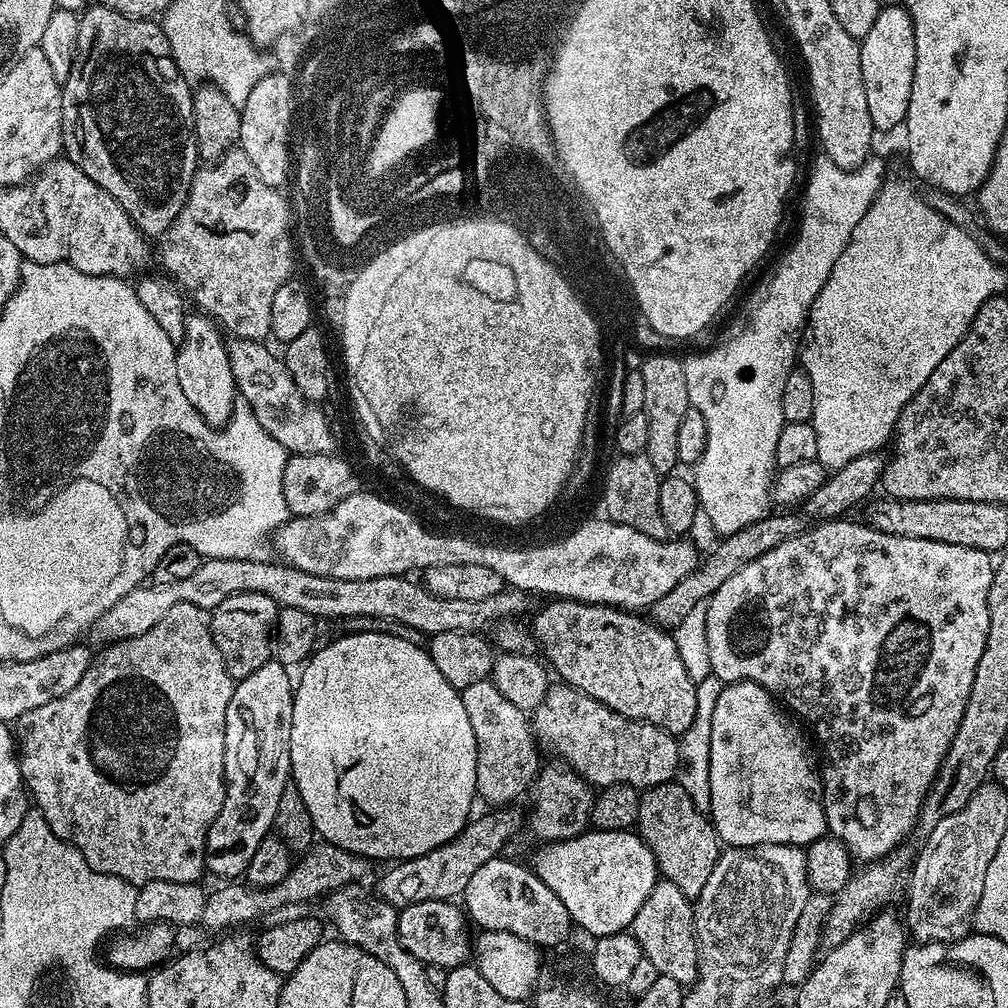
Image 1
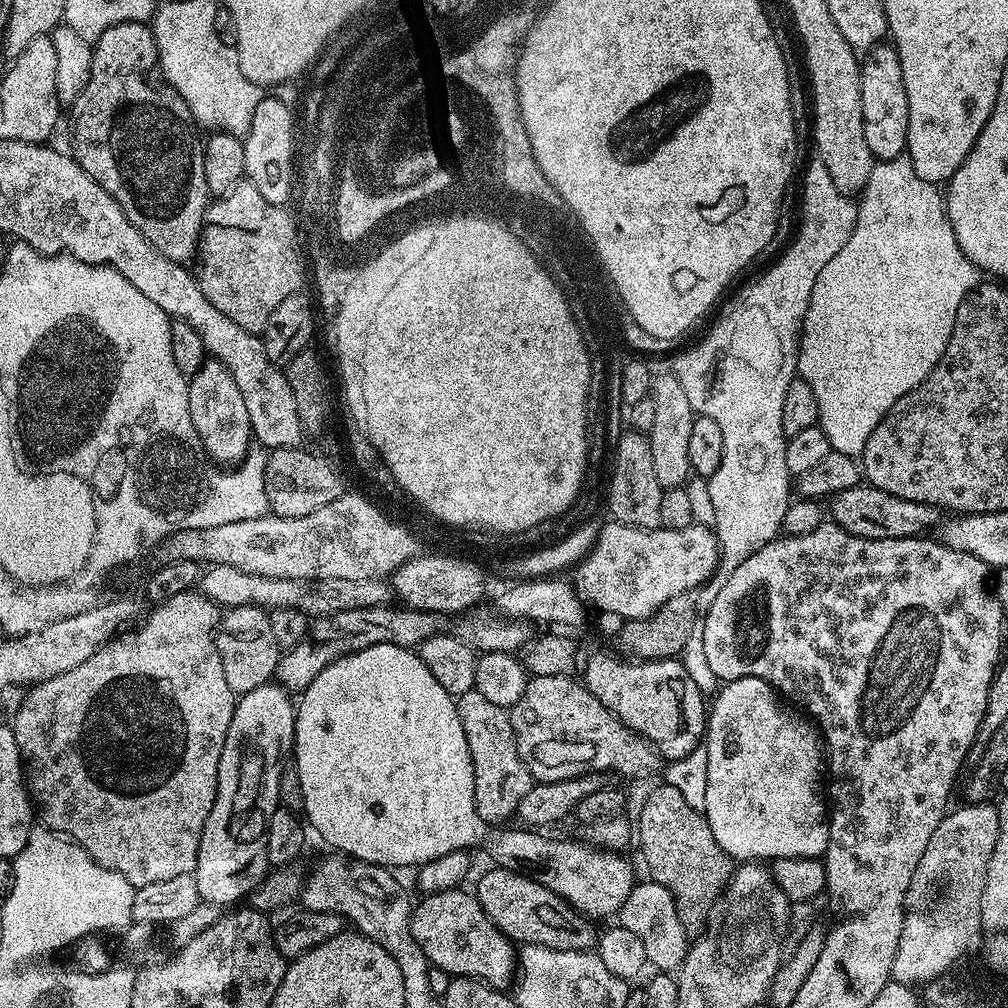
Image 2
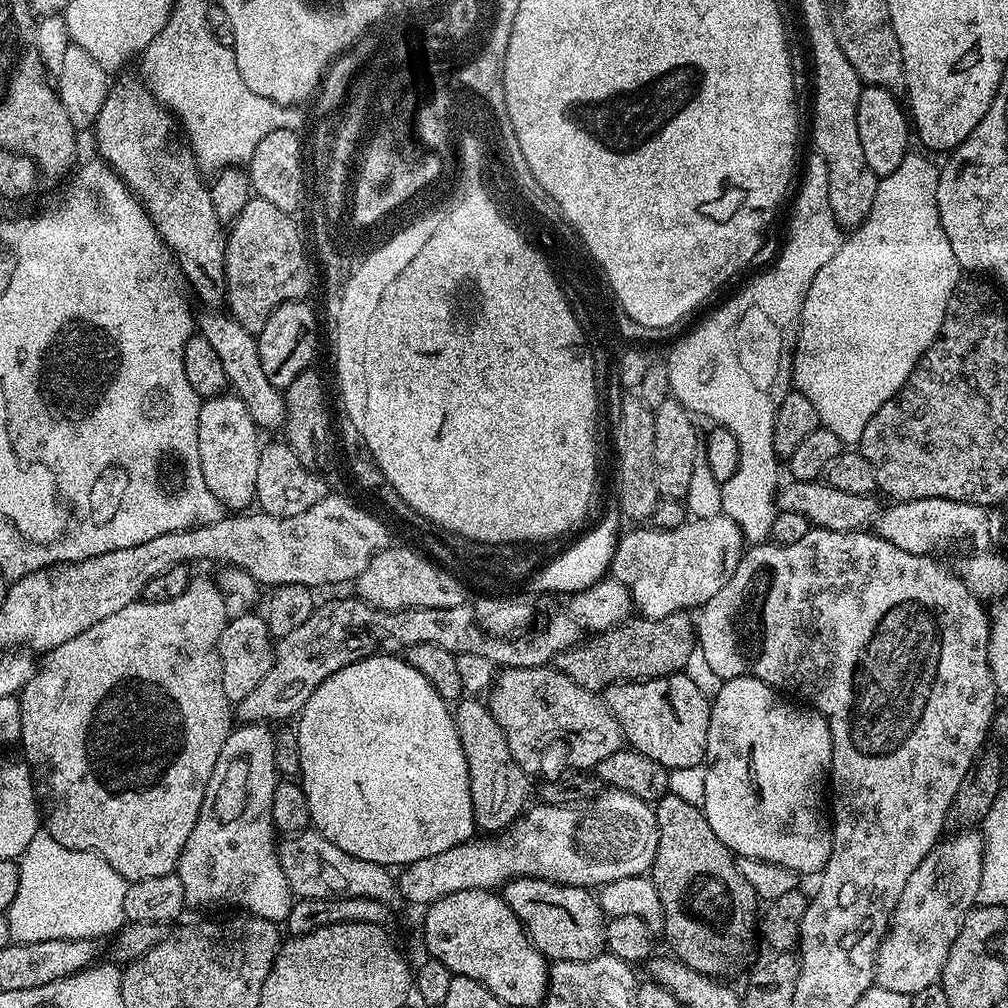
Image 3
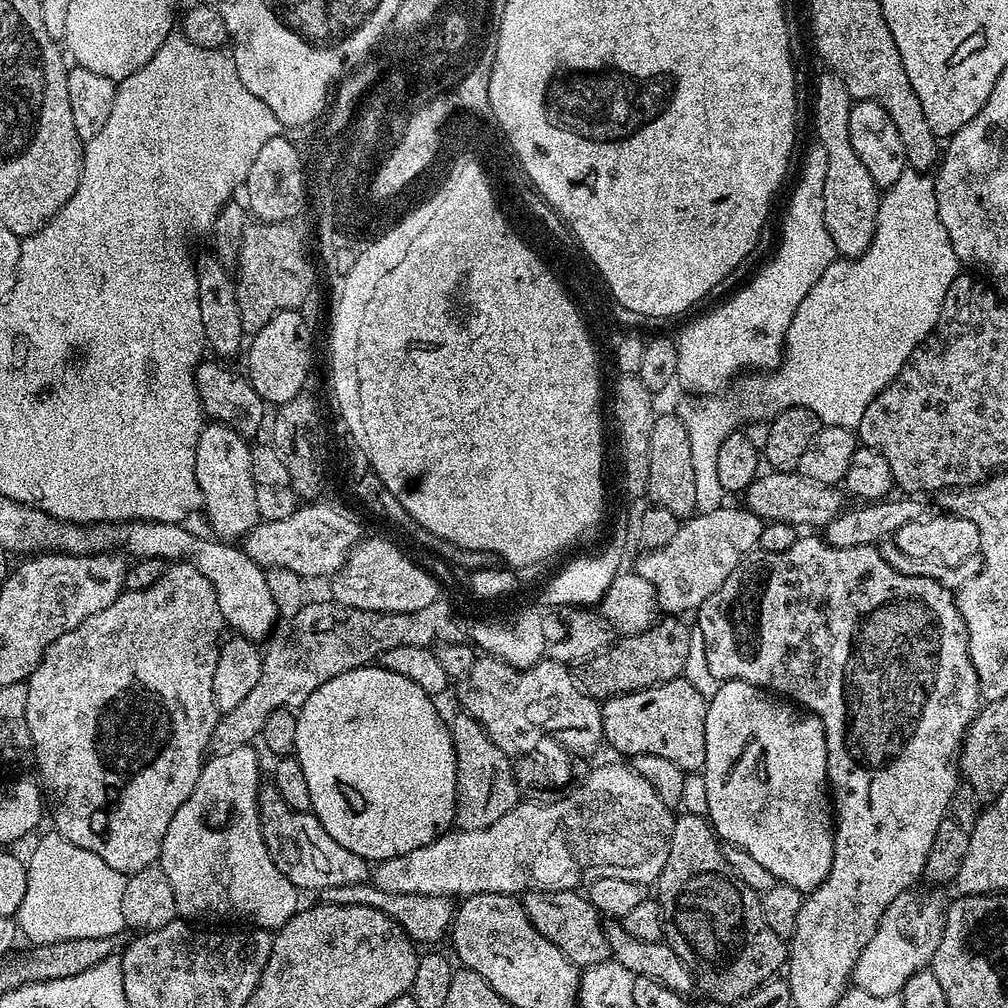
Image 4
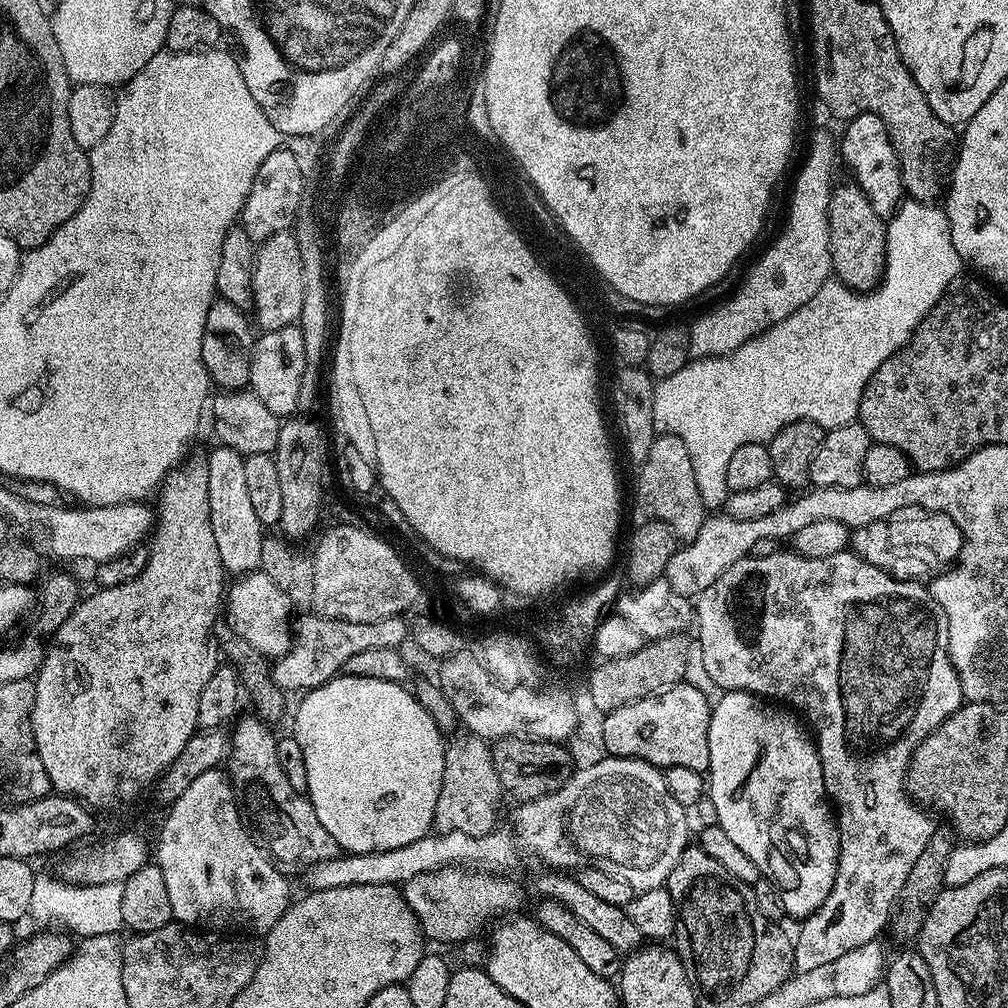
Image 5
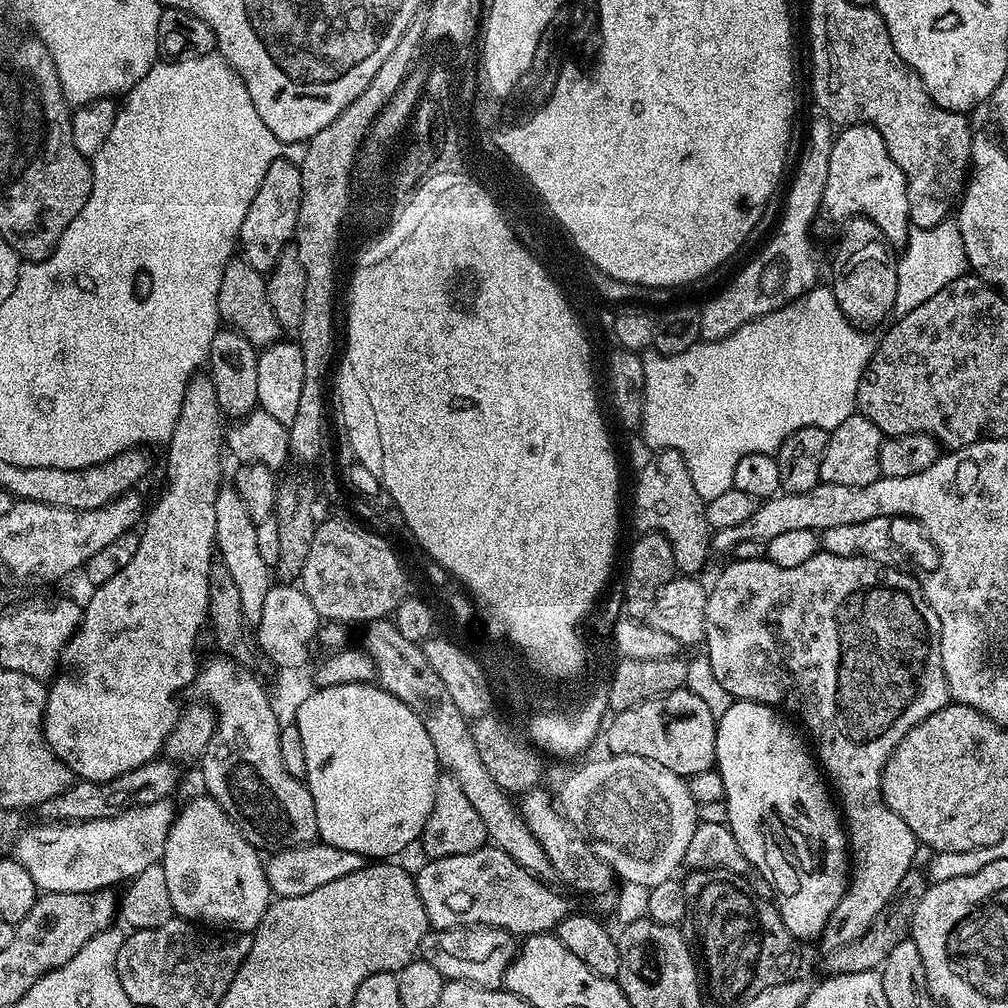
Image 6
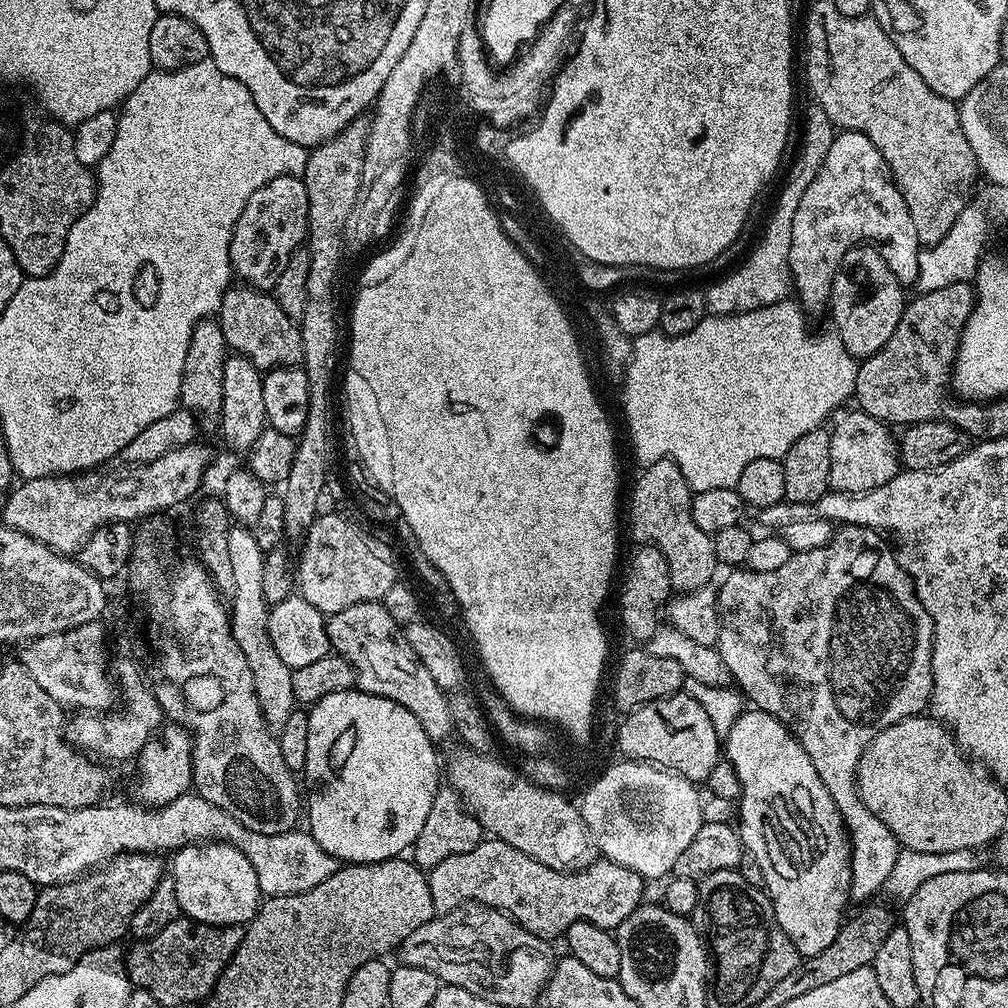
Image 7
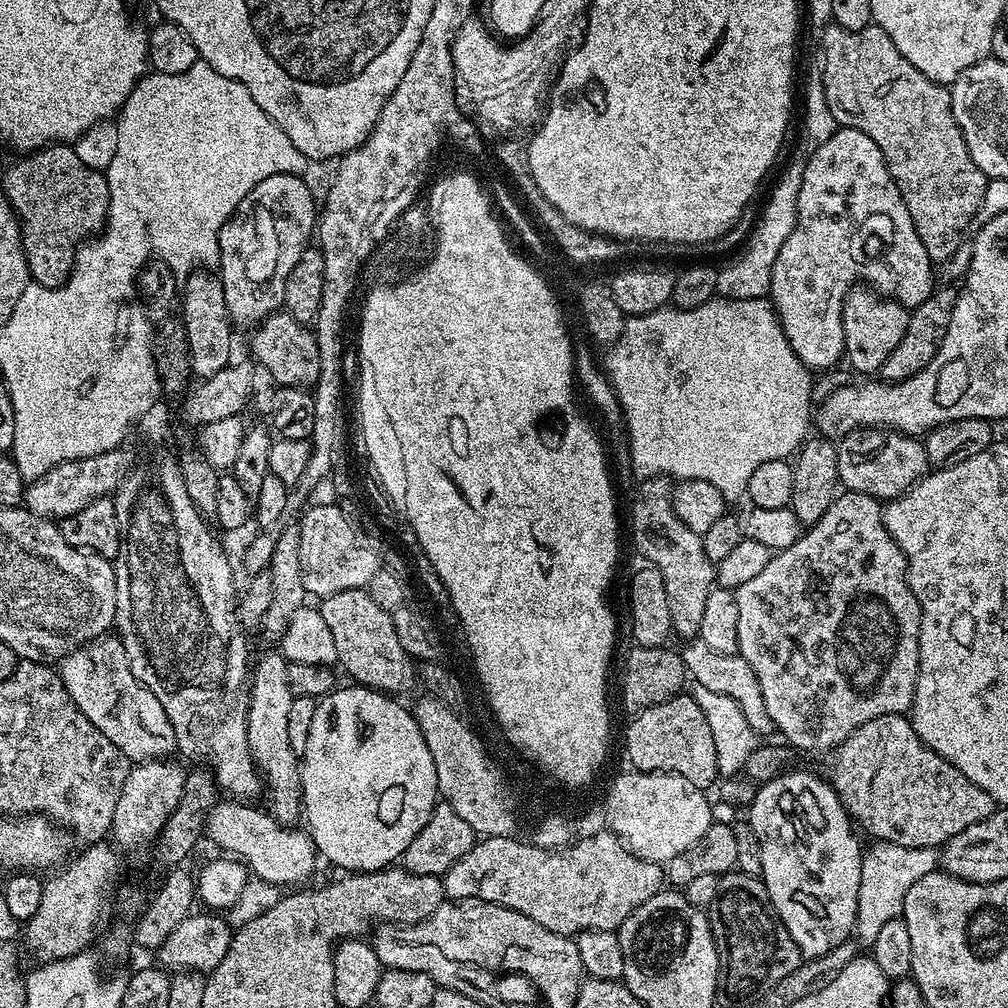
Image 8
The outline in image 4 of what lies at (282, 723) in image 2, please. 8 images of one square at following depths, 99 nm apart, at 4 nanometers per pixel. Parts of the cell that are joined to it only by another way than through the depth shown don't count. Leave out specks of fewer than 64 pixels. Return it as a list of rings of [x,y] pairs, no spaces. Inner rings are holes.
[[[243,744],[226,754],[213,755],[201,770],[190,798],[178,806],[178,814],[174,814],[174,819],[170,821],[166,838],[162,838],[158,867],[166,874],[166,878],[170,878],[176,911],[181,917],[209,916],[216,920],[231,912],[241,912],[253,920],[251,923],[255,927],[275,930],[298,911],[298,890],[290,878],[286,878],[278,866],[274,866],[274,858],[270,858],[270,850],[262,838],[256,805],[256,795],[262,787],[260,756],[254,749],[252,744]]]

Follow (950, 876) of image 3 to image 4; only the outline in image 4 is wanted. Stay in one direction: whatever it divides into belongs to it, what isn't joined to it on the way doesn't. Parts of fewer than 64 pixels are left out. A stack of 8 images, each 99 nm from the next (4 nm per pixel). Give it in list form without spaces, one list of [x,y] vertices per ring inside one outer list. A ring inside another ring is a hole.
[[[917,890],[898,894],[874,930],[874,938],[866,942],[866,950],[856,960],[851,983],[866,994],[899,996],[915,972],[925,971],[934,958],[934,950],[942,940],[946,900],[940,896],[923,896]]]

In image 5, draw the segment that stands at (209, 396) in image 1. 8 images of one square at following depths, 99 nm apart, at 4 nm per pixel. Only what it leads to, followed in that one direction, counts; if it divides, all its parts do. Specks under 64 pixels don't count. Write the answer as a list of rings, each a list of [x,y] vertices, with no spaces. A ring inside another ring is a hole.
[[[216,446],[212,453],[207,453],[206,459],[210,486],[210,526],[214,526],[218,558],[222,558],[225,573],[255,572],[262,562],[262,542],[266,528],[258,522],[258,514],[254,514],[254,506],[250,503],[244,473],[244,457],[232,448]]]

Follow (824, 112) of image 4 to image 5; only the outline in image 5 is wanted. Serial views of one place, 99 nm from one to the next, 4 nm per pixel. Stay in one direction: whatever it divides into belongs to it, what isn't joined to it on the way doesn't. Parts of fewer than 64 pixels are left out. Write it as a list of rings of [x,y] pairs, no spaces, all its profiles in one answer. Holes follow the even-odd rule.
[[[855,182],[837,183],[832,190],[828,229],[830,230],[830,250],[832,251],[832,271],[835,279],[848,288],[865,293],[879,285],[884,275],[886,262],[886,234],[888,226],[885,217],[870,206],[870,198]]]

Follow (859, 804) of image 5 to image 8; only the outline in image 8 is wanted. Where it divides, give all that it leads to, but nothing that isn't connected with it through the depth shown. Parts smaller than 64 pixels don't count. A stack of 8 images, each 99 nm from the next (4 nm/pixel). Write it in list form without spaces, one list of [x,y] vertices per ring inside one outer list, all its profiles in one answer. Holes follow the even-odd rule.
[[[845,491],[843,494],[837,495],[832,501],[832,505],[826,510],[826,514],[822,514],[822,518],[818,518],[818,522],[811,525],[801,536],[798,542],[794,542],[794,546],[786,546],[779,549],[772,557],[770,562],[766,562],[766,567],[757,574],[755,578],[750,578],[750,582],[742,582],[742,586],[738,586],[734,590],[736,598],[736,606],[738,608],[738,642],[736,643],[736,652],[746,662],[750,664],[750,670],[754,670],[754,674],[758,676],[758,686],[762,690],[762,702],[766,702],[766,714],[770,714],[773,729],[778,733],[781,732],[790,743],[796,748],[801,748],[804,752],[825,752],[831,753],[833,749],[839,747],[842,741],[849,738],[854,730],[862,726],[863,723],[871,719],[878,718],[882,714],[904,714],[911,709],[912,699],[914,698],[914,686],[918,678],[918,634],[920,633],[920,607],[918,606],[918,598],[914,598],[912,586],[910,583],[910,573],[908,571],[908,559],[904,557],[904,552],[898,546],[898,542],[894,542],[892,535],[886,530],[882,519],[881,501],[874,497],[867,496],[864,493],[856,493]]]

